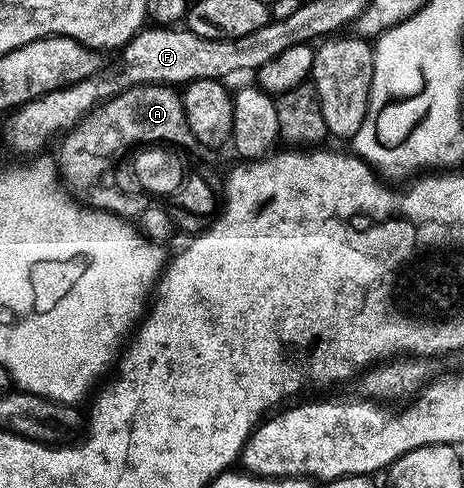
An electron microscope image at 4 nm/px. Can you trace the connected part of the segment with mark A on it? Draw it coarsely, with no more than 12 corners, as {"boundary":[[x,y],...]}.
{"boundary":[[173,87],[105,100],[61,141],[60,176],[81,203],[122,208],[110,180],[134,140],[191,134]]}

